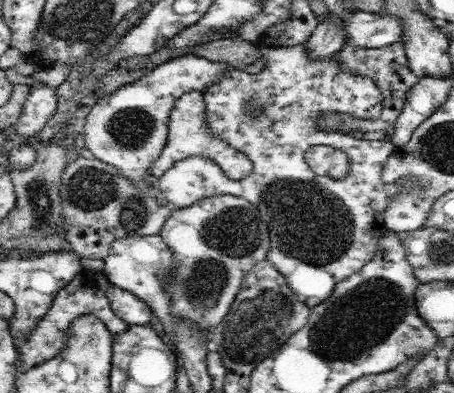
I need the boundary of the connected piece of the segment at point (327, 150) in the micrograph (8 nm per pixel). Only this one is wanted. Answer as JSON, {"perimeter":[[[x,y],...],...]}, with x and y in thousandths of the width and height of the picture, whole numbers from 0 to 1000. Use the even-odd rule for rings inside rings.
{"perimeter":[[[718,369],[685,372],[672,387],[672,410],[694,445],[722,448],[747,458],[764,448],[771,412],[758,382],[738,379]]]}

